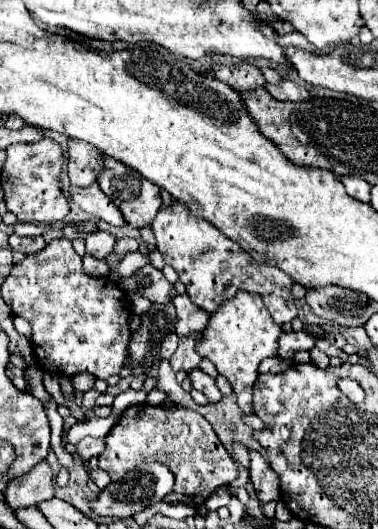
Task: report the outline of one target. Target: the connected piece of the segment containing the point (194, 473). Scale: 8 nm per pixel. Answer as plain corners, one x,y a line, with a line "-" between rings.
137,404
127,408
107,434
107,448
99,456
99,468
109,472
113,480
119,480
137,466
151,462
169,466
175,476
175,484
167,500
183,502
191,508
203,506
219,486
227,486
237,478
235,460
227,454
211,424
199,412
185,408
165,412
159,406

